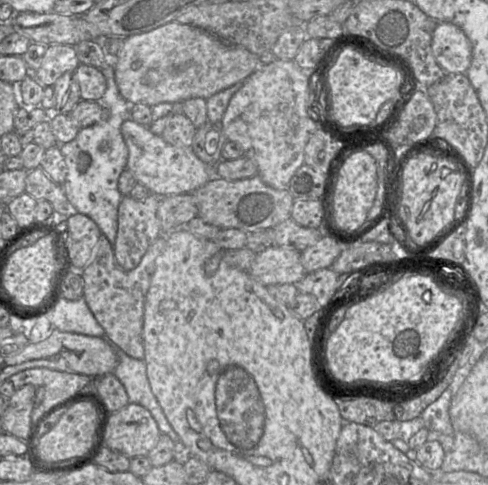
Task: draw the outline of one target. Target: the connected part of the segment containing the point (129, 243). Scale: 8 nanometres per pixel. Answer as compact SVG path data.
M150 193L143 200L136 200L130 195L124 195L118 207L118 230L114 243L114 256L116 262L123 270L129 271L134 269L140 263L142 257L148 248L155 242L155 240L162 234L160 221L157 216L157 210L161 198L166 196L157 196Z

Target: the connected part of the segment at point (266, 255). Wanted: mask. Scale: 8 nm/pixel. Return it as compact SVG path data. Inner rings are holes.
M277 245L257 253L247 272L264 286L296 283L306 275L300 252L292 247Z

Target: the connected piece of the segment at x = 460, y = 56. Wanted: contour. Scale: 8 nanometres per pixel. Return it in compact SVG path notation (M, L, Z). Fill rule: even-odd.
M438 22L432 32L432 52L446 74L465 74L472 60L472 46L465 33L449 22Z

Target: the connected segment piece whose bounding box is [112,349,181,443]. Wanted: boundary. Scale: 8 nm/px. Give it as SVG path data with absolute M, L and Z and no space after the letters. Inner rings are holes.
M116 349L116 353L118 363L112 373L124 386L129 402L145 407L162 434L168 435L174 443L181 441L151 390L144 360L132 358L121 349Z

